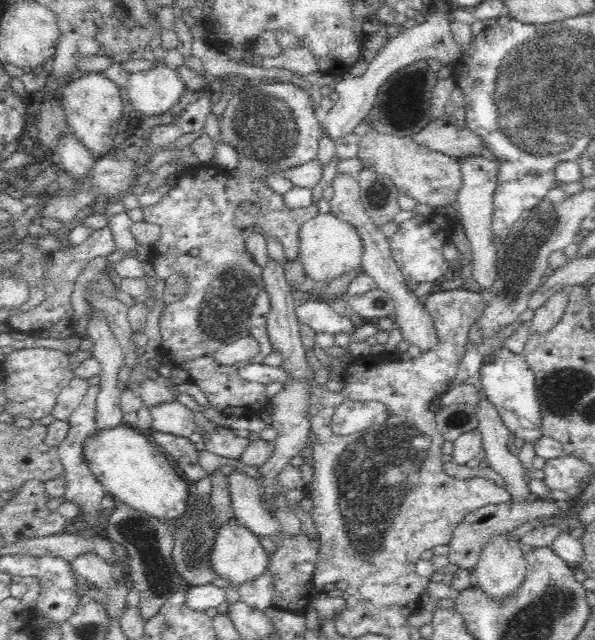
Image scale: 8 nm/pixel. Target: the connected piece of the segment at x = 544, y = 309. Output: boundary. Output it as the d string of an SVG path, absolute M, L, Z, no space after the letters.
M557 291L555 295L547 300L539 310L534 313L530 324L531 335L545 337L560 322L564 314L568 297L567 291Z

